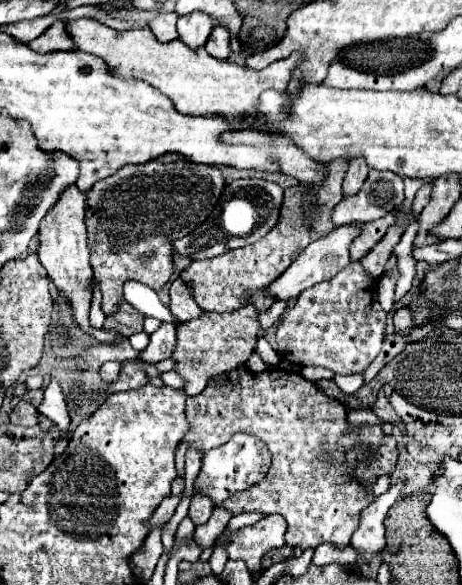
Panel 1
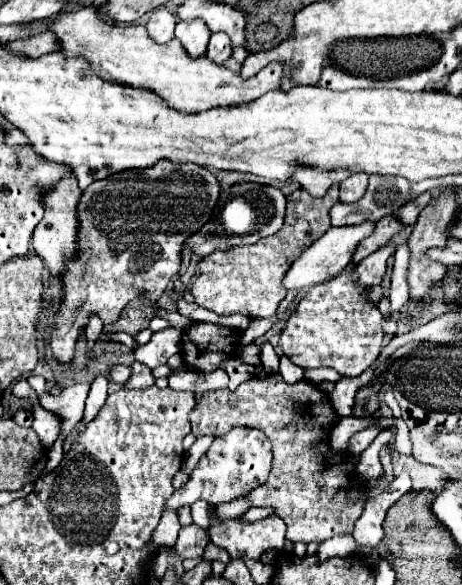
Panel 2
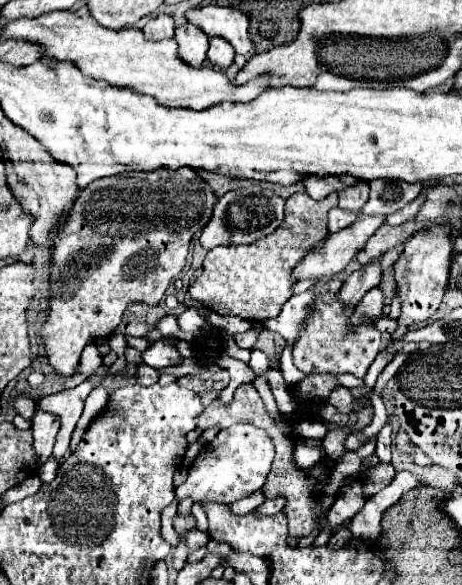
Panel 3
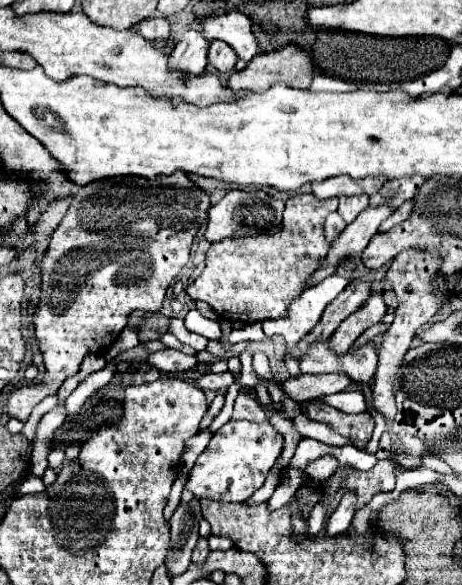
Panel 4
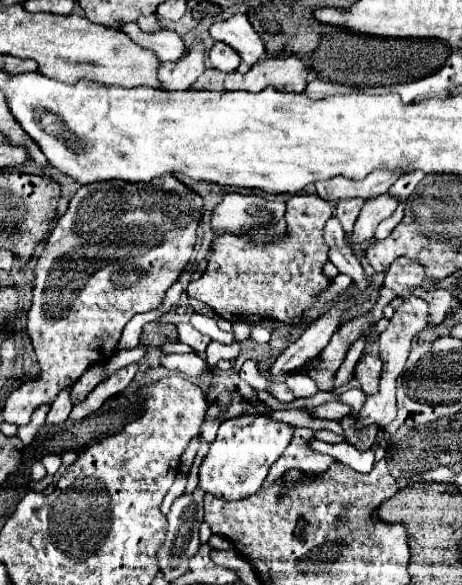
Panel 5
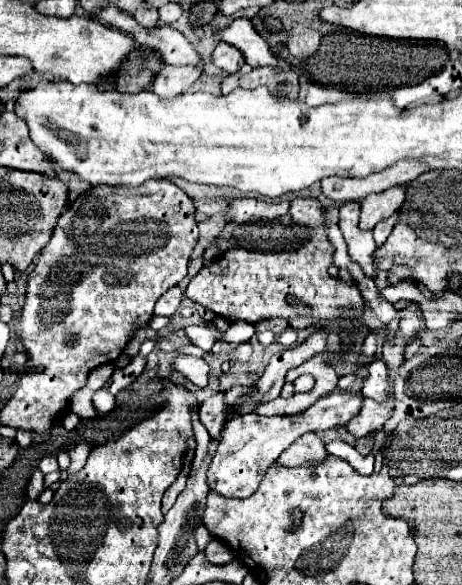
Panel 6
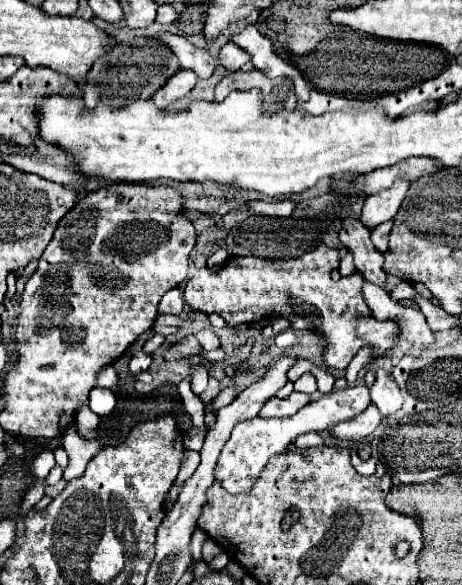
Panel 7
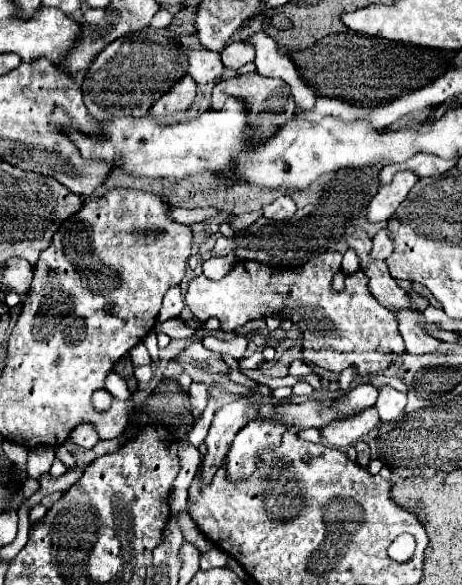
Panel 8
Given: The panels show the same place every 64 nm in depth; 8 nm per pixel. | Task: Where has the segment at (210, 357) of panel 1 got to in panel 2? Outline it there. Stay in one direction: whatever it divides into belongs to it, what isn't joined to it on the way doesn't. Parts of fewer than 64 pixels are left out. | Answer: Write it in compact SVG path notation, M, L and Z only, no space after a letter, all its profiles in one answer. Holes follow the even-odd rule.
M194 322L190 328L182 332L182 360L188 370L198 374L210 374L214 370L224 368L228 360L240 360L244 364L260 364L260 348L258 344L240 344L240 330L212 324L212 322Z

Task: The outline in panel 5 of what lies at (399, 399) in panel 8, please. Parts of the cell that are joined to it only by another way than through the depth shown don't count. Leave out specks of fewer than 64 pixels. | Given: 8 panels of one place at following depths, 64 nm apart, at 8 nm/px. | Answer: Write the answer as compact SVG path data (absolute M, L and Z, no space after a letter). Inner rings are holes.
M364 354L356 366L354 366L354 378L360 382L362 390L366 394L376 394L378 392L378 378L380 378L382 362L374 354Z

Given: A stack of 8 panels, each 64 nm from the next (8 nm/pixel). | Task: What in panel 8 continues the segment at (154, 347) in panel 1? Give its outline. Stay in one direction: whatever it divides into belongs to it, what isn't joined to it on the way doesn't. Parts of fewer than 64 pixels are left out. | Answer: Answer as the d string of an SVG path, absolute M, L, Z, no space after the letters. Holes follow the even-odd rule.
M192 382L190 384L190 412L194 416L194 420L200 418L200 414L206 408L206 396L208 396L208 386L204 382Z

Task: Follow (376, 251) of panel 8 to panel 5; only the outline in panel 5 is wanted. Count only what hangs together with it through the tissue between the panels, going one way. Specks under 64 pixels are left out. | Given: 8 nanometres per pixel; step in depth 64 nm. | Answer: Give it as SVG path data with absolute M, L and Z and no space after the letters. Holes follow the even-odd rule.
M400 202L398 204L398 208L396 208L396 212L390 216L390 218L386 218L384 222L380 222L378 224L378 228L376 228L376 234L374 234L374 238L386 238L392 230L394 230L394 226L404 218L404 208L406 208L406 204L404 202Z

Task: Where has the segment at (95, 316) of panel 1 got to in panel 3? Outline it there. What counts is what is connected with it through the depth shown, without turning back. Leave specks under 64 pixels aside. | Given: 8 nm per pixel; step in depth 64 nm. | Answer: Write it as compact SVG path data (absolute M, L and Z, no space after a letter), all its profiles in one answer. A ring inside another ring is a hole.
M90 342L90 344L84 348L84 352L82 352L80 372L74 376L74 380L68 380L68 382L64 384L64 388L74 388L74 386L78 386L80 382L86 380L88 374L92 374L92 372L94 372L96 368L100 368L100 366L102 366L102 356L100 356L100 352L94 348L94 342Z

